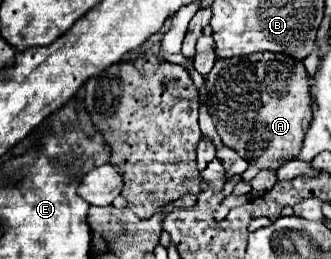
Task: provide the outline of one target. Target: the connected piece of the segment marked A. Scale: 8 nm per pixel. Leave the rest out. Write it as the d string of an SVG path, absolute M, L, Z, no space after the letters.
M253 53L247 59L217 59L211 73L205 77L209 91L207 109L223 145L235 149L249 165L257 169L277 171L287 161L295 159L303 147L305 133L311 125L311 93L309 77L301 61L285 59L279 53Z

